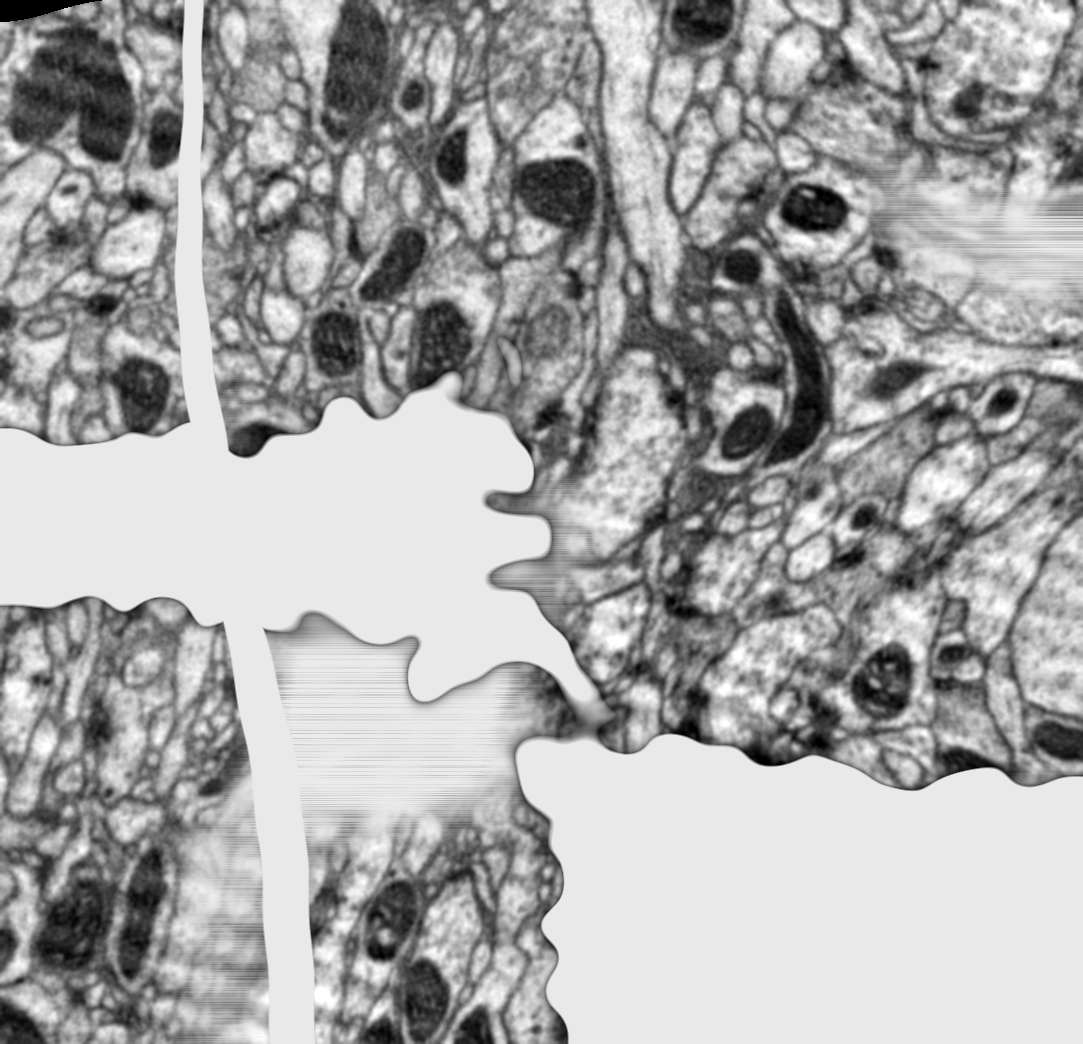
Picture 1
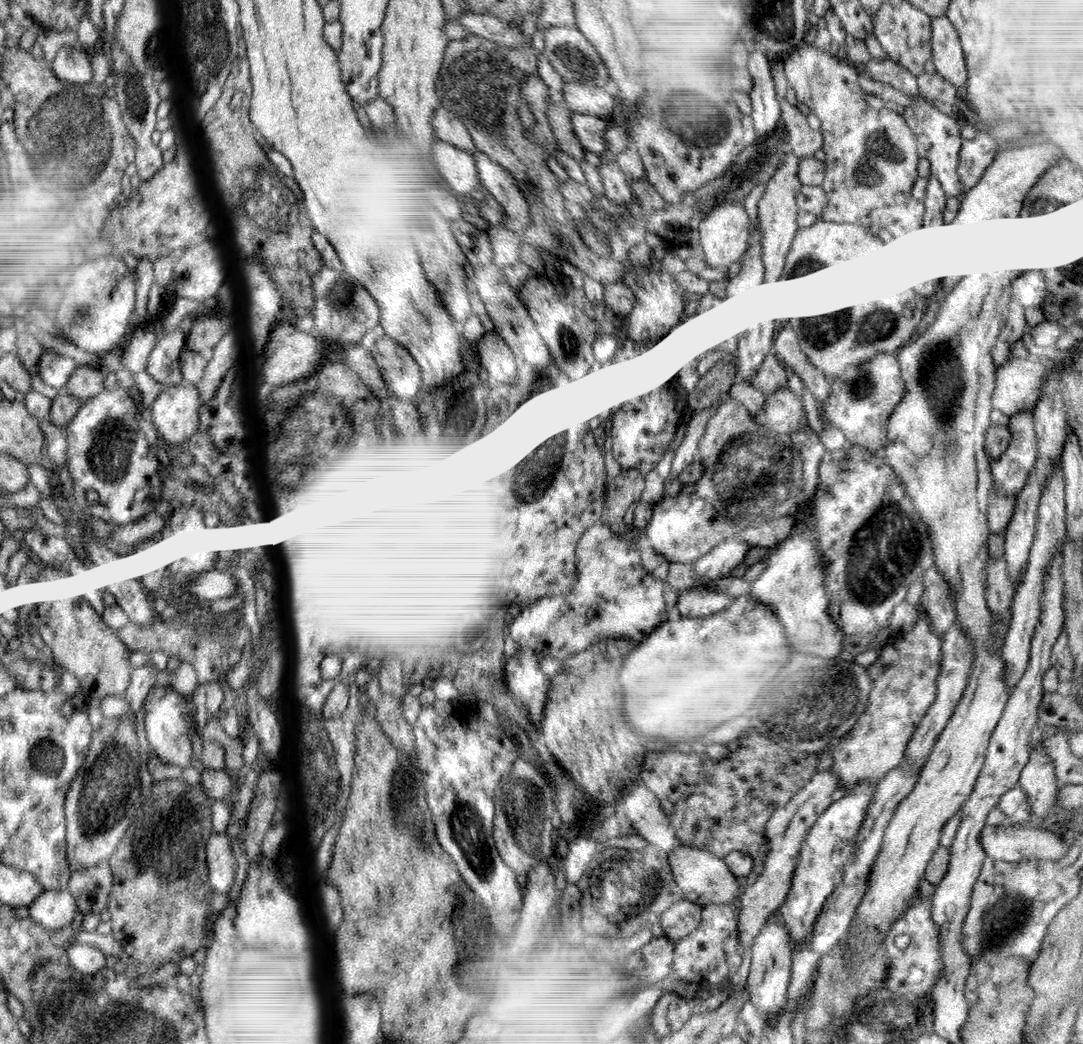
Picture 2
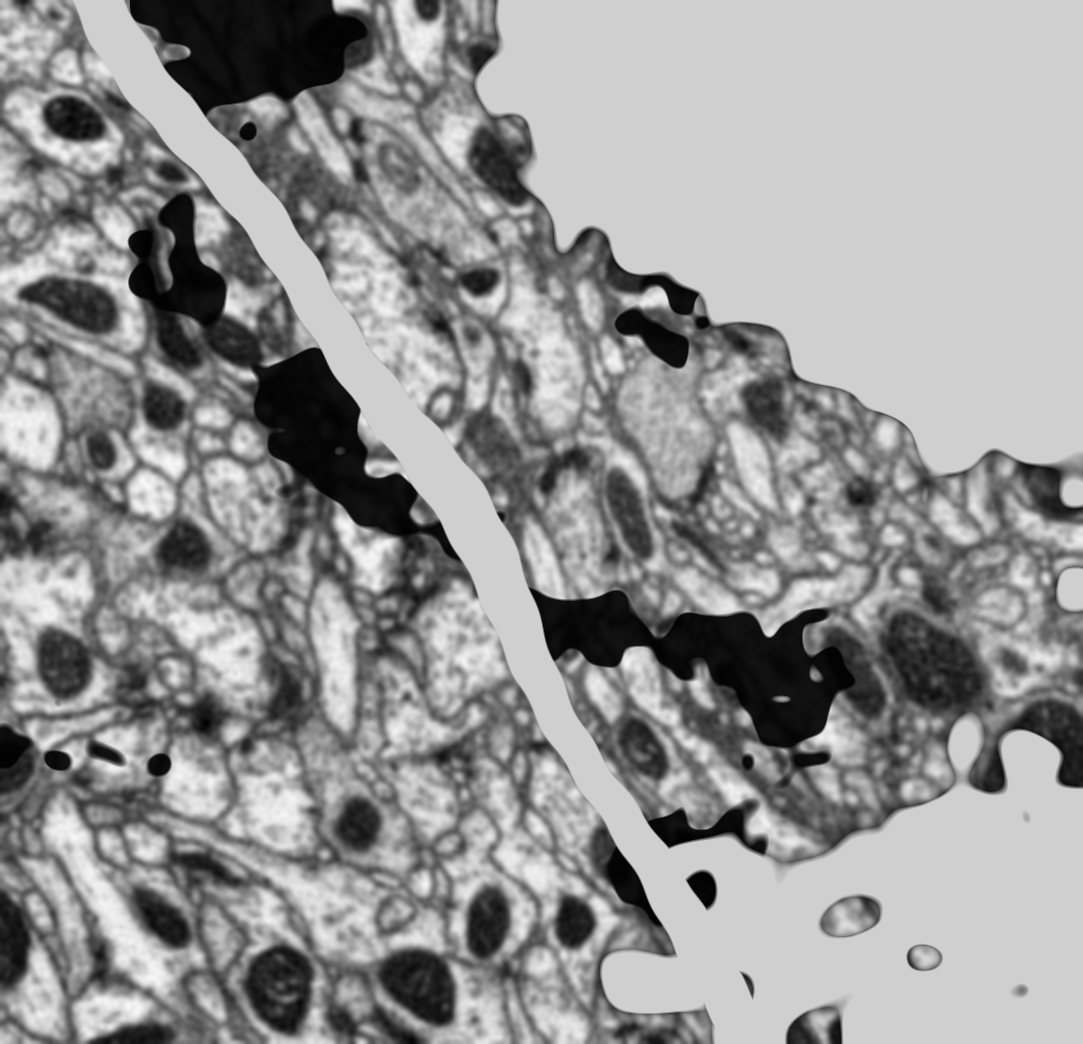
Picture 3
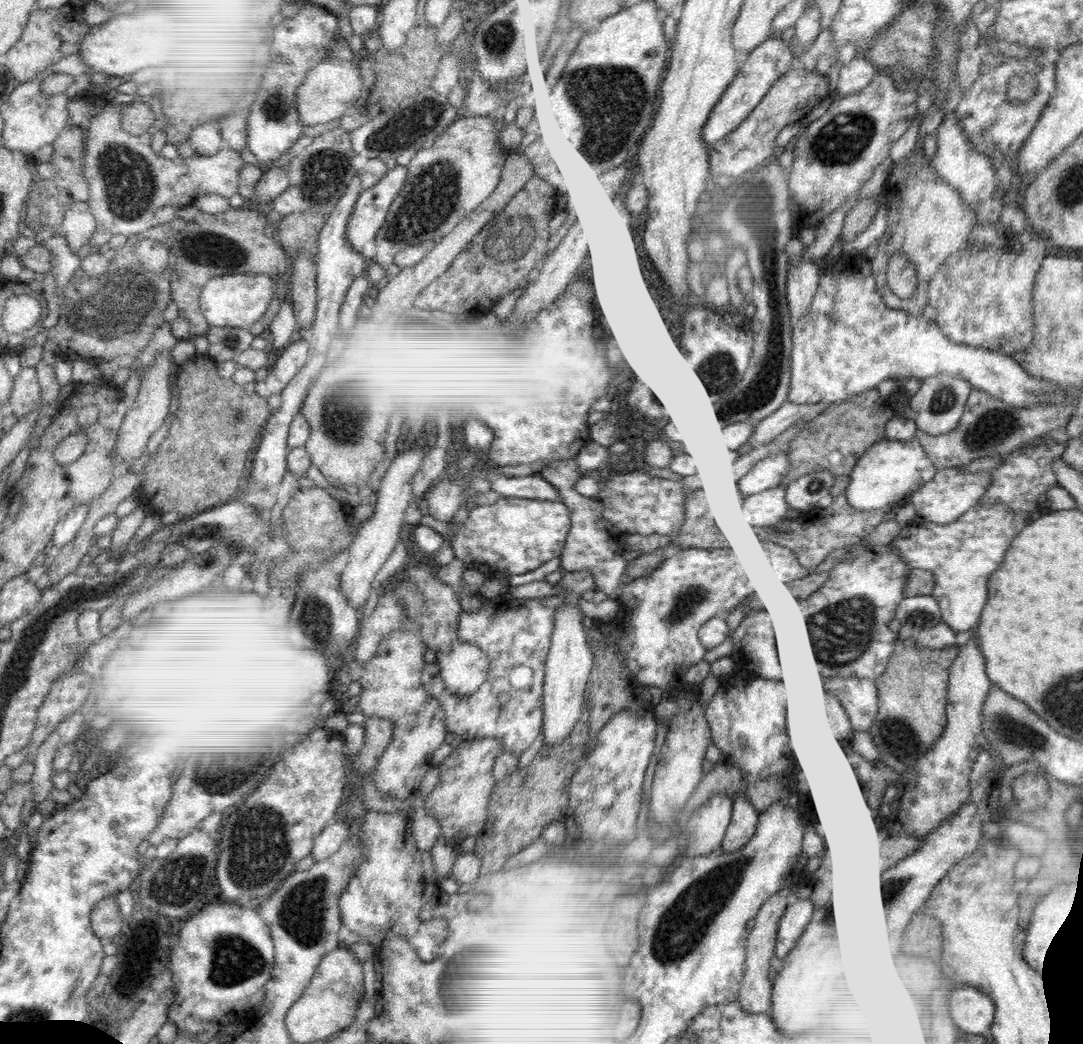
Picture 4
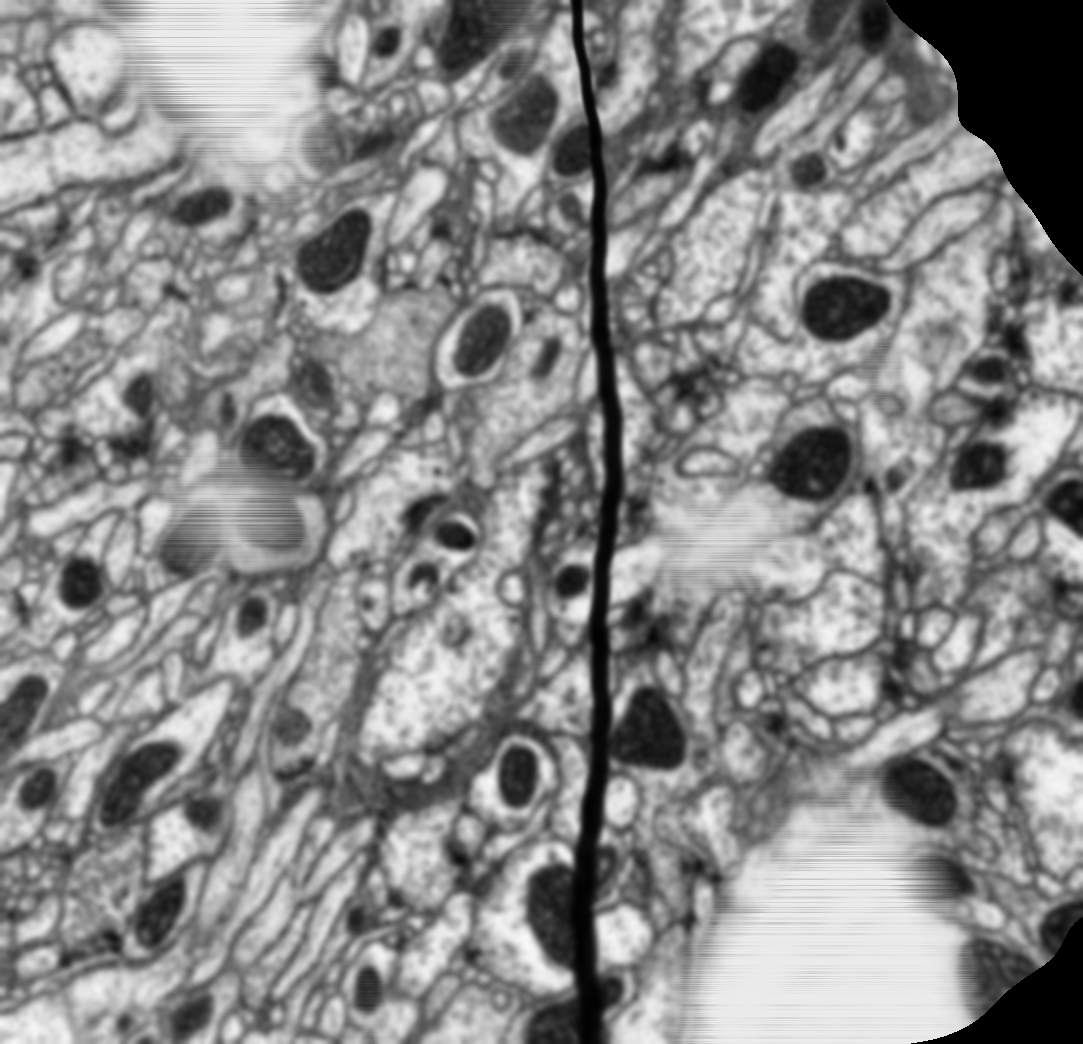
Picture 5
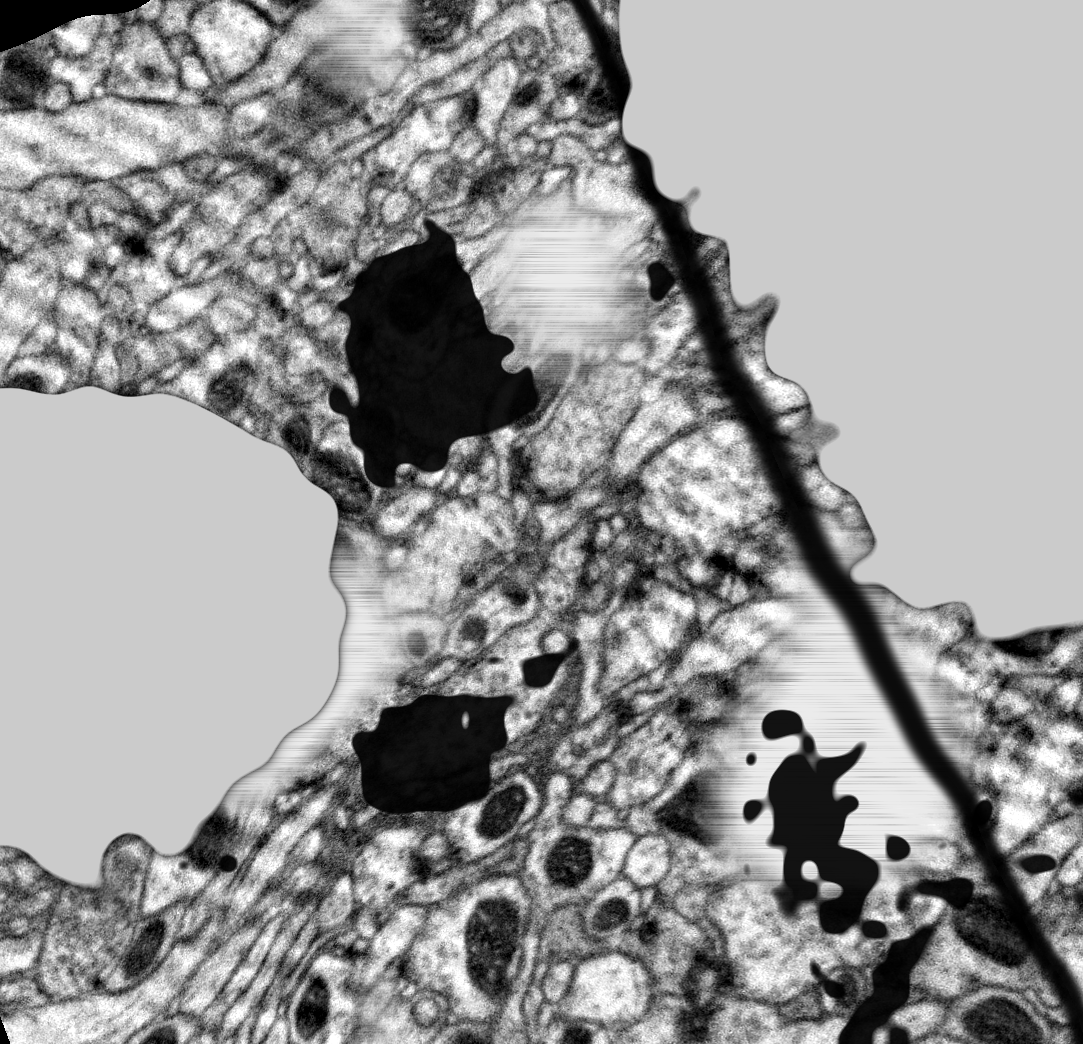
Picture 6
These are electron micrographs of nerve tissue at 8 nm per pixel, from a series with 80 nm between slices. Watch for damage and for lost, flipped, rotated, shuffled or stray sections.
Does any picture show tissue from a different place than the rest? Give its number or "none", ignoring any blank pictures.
2

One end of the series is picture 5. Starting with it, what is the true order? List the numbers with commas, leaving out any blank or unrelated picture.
5, 6, 3, 1, 4

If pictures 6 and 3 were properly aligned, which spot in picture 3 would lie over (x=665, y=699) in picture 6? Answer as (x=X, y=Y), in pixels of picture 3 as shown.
(x=303, y=535)

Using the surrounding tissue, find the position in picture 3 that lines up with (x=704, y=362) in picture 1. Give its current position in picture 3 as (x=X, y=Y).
(x=247, y=259)

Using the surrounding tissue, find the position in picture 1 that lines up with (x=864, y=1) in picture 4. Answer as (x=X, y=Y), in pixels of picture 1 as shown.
(x=778, y=75)

